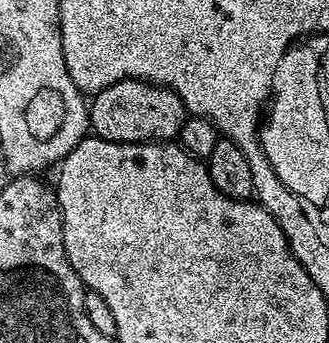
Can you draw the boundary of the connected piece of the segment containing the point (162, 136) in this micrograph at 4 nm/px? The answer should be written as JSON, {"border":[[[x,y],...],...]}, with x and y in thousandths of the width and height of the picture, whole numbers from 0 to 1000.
{"border":[[[374,230],[277,280],[274,382],[289,402],[362,417],[480,417],[538,402],[565,344],[559,300],[520,254],[483,254],[435,230]]]}

